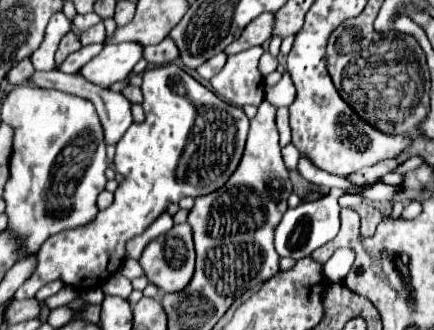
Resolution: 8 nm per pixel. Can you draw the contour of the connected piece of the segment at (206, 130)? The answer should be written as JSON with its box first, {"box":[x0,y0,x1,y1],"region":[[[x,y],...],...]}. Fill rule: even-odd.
{"box":[16,64,250,298],"region":[[[176,64],[148,68],[144,70],[142,80],[142,108],[146,120],[142,124],[132,124],[122,140],[116,144],[114,166],[116,172],[124,176],[124,180],[114,192],[114,202],[106,210],[100,210],[92,224],[48,238],[38,250],[40,262],[36,266],[36,274],[32,274],[32,278],[18,288],[16,298],[34,298],[34,294],[44,284],[54,280],[62,280],[64,286],[70,286],[74,290],[90,290],[102,286],[102,282],[118,272],[118,268],[122,266],[126,258],[126,242],[134,236],[140,236],[162,212],[166,212],[168,204],[178,202],[184,196],[198,198],[222,188],[240,164],[250,122],[242,108],[224,104],[212,90],[204,88],[198,80],[194,80]]]}

